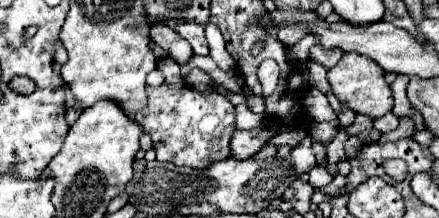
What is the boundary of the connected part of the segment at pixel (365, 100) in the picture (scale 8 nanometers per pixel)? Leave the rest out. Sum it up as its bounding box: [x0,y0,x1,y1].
[328,52,394,118]

